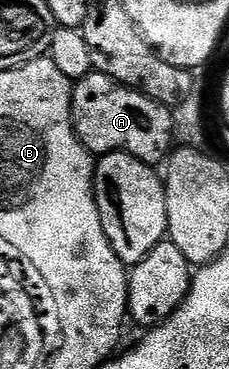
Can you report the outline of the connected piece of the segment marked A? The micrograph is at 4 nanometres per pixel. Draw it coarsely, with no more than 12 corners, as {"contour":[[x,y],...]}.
{"contour":[[95,70],[73,83],[94,157],[164,164],[170,108]]}

